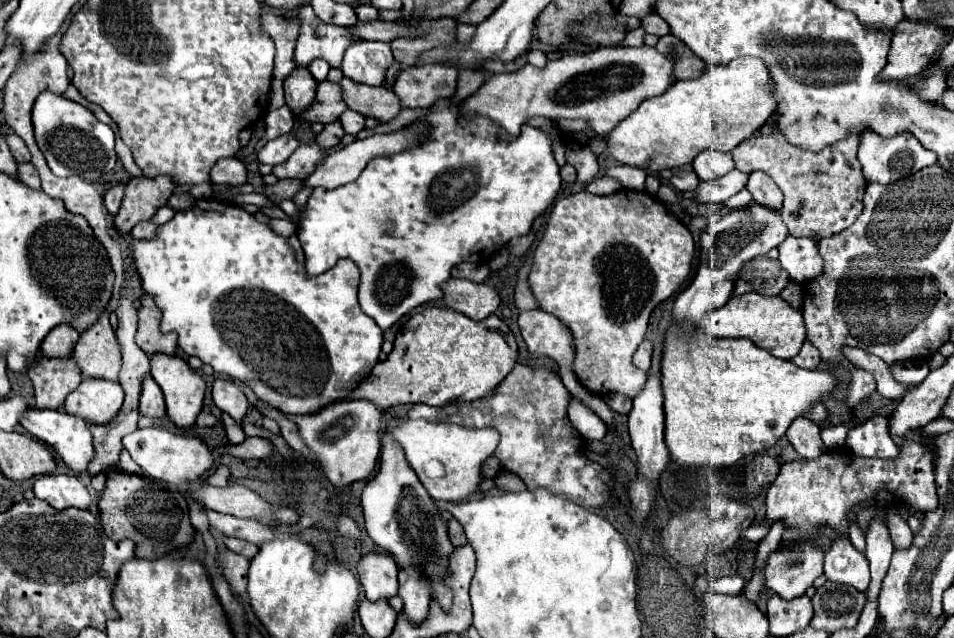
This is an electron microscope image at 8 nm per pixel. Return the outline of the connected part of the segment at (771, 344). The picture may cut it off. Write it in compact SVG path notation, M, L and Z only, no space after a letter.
M756 291L734 295L724 307L710 311L702 321L702 327L714 337L748 337L760 349L780 359L792 359L802 349L802 343L806 341L802 311L794 309L782 297L768 297Z

